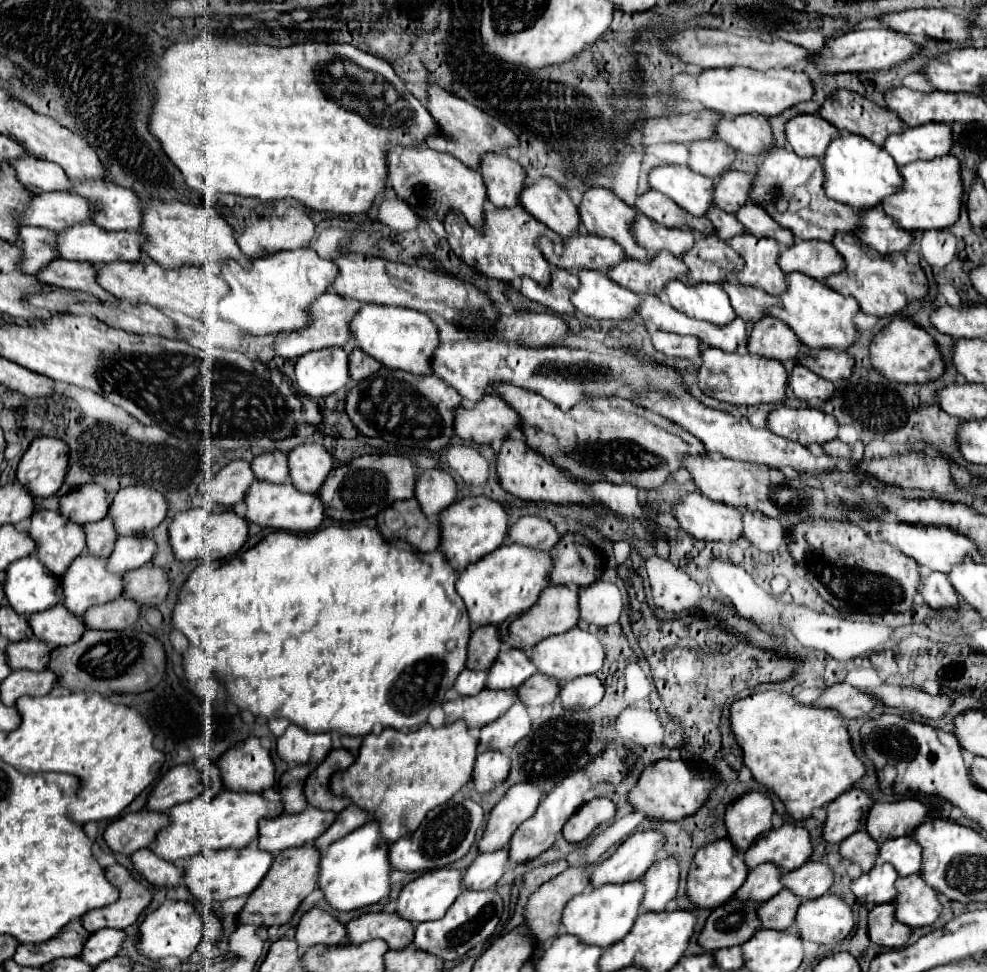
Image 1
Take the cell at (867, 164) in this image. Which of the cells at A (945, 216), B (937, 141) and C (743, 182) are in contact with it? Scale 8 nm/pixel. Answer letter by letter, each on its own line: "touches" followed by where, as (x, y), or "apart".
A: touches (898, 187)
B: touches (890, 156)
C: apart

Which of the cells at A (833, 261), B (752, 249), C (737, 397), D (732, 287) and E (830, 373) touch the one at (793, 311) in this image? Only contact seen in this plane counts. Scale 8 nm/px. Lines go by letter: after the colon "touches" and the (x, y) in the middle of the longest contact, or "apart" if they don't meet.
A: touches (806, 274)
B: touches (786, 286)
C: apart
D: touches (774, 305)
E: touches (828, 348)

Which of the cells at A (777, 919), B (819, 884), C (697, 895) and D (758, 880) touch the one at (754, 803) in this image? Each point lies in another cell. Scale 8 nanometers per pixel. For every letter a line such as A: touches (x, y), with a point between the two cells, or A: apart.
A: apart
B: apart
C: touches (735, 846)
D: apart

